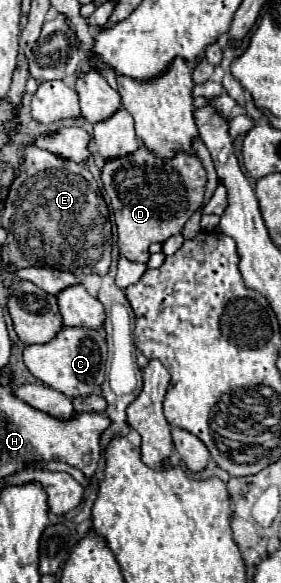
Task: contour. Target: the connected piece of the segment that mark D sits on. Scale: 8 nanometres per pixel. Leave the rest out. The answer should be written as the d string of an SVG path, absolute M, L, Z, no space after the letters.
M139 146L133 154L105 160L101 180L111 198L119 254L133 262L147 262L149 244L163 244L167 238L181 234L185 222L203 206L207 172L195 154L177 150L173 158L159 158L147 146Z

